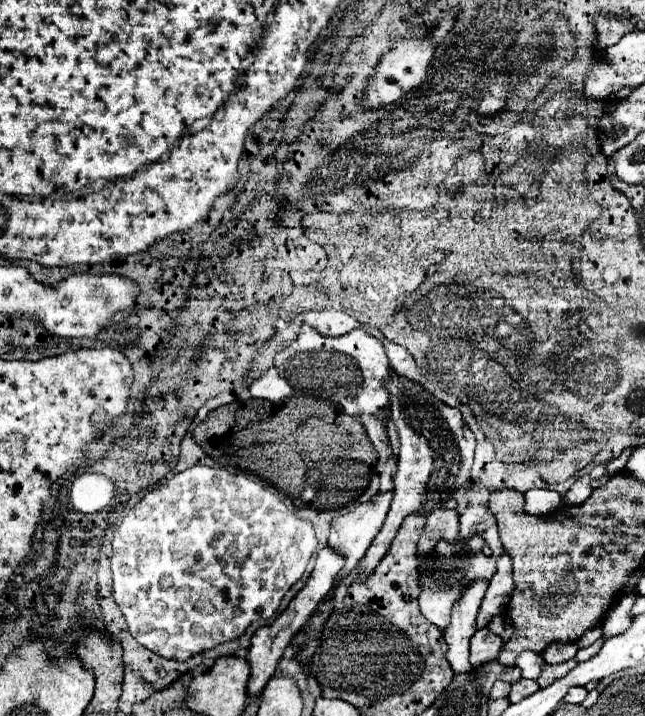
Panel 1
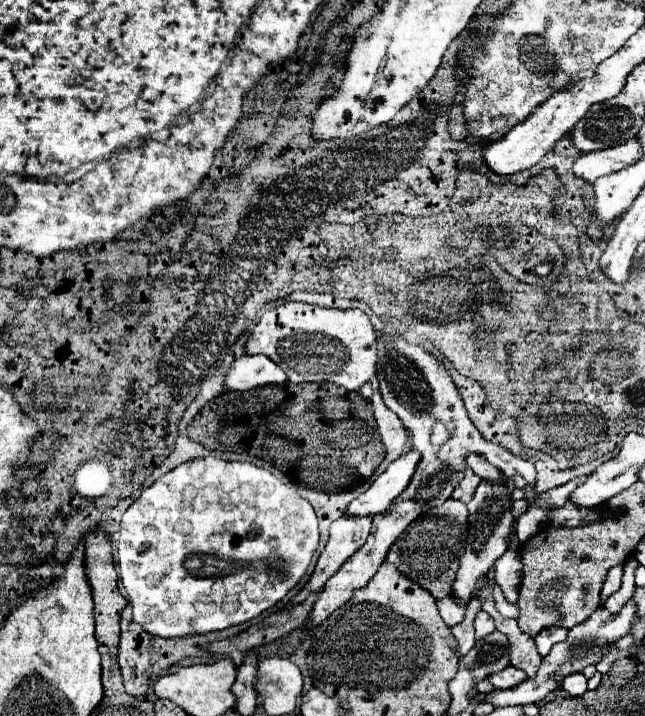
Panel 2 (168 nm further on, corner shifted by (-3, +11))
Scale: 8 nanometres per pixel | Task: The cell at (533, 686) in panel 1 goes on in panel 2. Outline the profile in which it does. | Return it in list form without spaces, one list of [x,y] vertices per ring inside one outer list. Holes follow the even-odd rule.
[[[507,666],[507,668],[503,668],[501,672],[497,672],[497,674],[493,674],[493,676],[487,676],[487,680],[489,680],[495,688],[511,688],[511,686],[515,686],[515,684],[521,684],[523,678],[527,680],[527,674],[519,672],[519,670],[513,668],[513,666]]]

